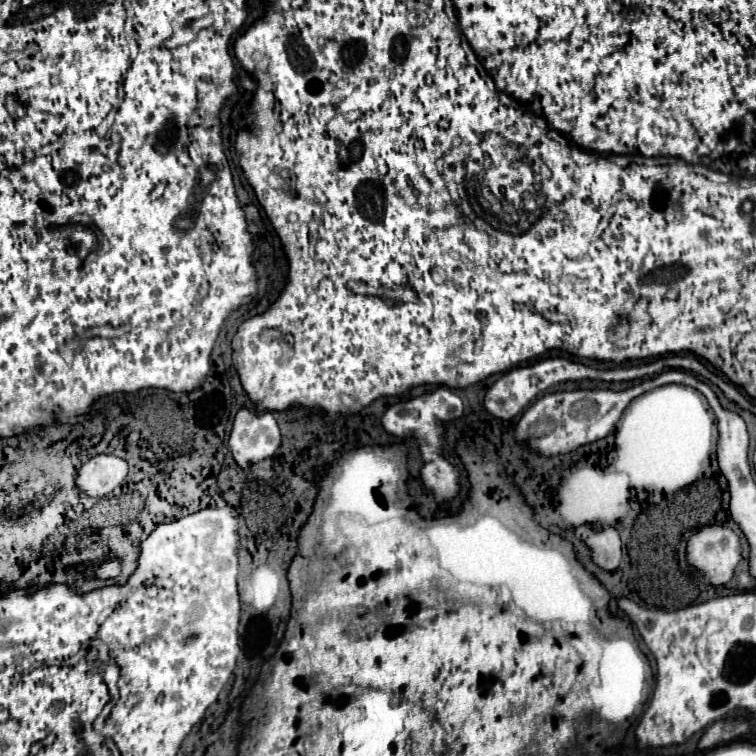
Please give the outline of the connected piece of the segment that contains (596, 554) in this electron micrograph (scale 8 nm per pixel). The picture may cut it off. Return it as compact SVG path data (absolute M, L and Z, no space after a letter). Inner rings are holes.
M584 524L576 528L576 536L582 538L592 548L592 558L604 570L616 570L622 558L622 540L614 526L606 526L596 530L592 524Z

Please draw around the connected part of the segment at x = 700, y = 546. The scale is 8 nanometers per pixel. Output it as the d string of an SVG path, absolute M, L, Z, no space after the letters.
M706 526L688 540L688 564L696 566L710 584L726 584L740 562L740 540L726 526Z

